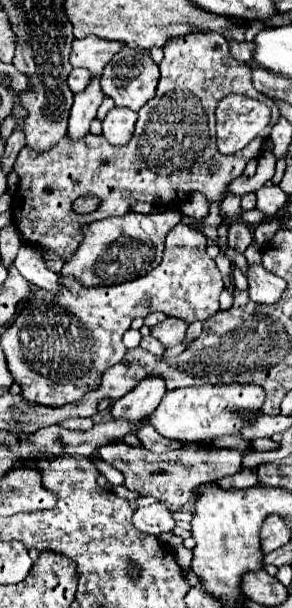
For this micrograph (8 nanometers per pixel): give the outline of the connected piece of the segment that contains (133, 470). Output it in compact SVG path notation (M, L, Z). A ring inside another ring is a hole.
M124 442L102 446L100 458L124 474L124 486L140 496L154 496L164 502L170 510L182 508L196 494L196 488L204 482L216 482L224 476L232 476L242 468L242 452L234 448L212 448L212 450L172 450L154 454L146 448L134 448Z

